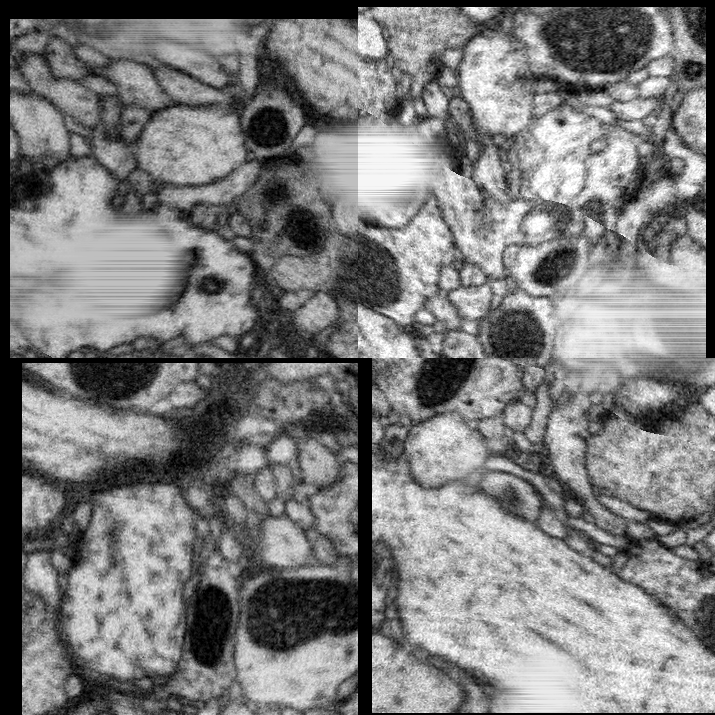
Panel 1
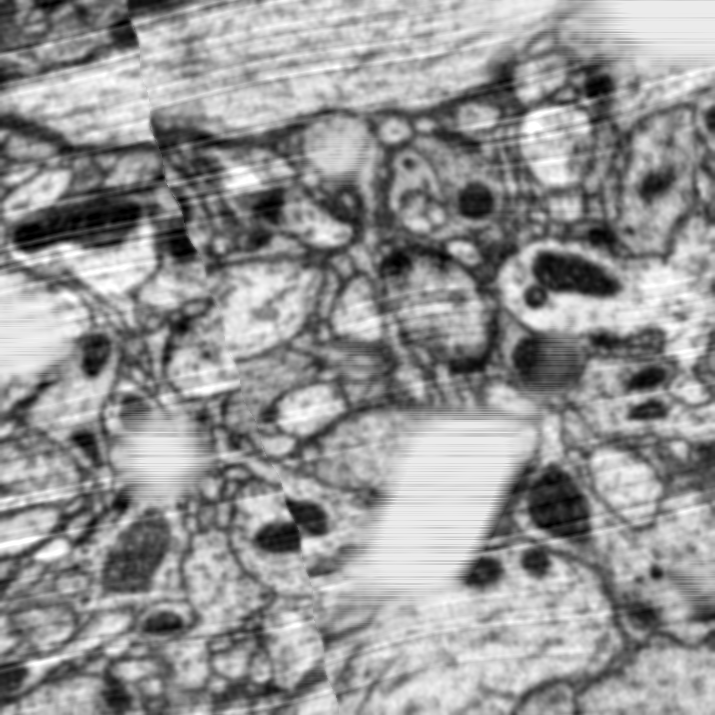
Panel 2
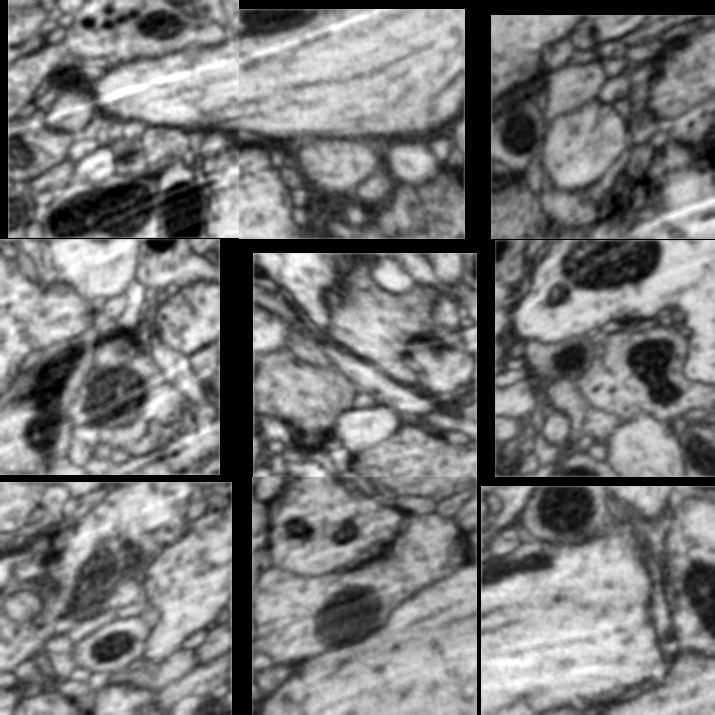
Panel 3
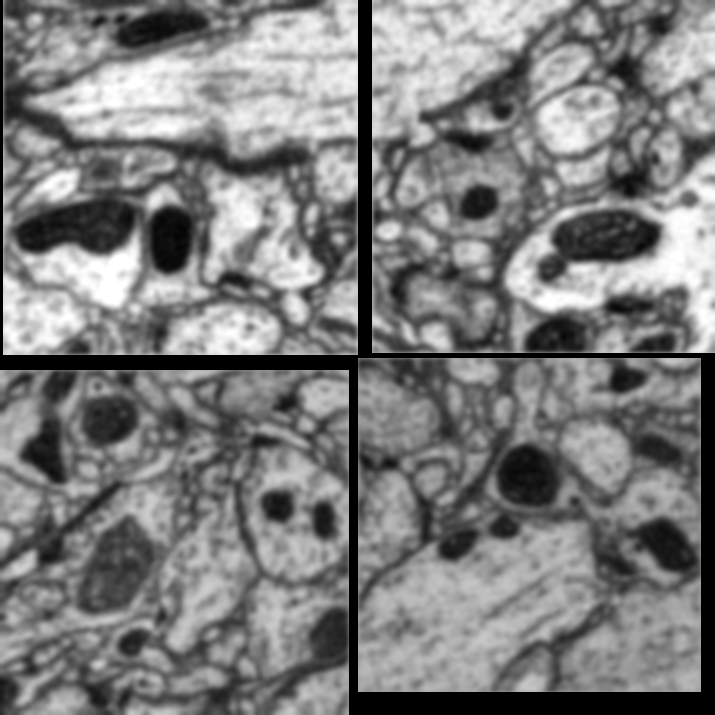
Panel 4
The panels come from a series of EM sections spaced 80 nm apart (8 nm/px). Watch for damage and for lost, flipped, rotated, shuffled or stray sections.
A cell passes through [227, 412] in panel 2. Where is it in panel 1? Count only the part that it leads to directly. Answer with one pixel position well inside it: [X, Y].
[418, 23]

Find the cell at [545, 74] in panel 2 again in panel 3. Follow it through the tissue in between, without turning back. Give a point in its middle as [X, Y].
[569, 89]

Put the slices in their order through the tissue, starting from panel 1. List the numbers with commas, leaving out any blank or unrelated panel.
1, 3, 4, 2

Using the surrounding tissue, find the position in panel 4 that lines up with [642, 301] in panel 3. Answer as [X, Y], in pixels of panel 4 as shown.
[646, 285]

